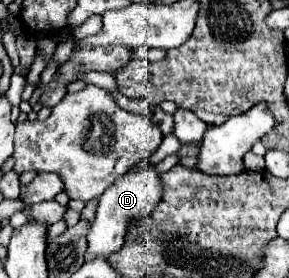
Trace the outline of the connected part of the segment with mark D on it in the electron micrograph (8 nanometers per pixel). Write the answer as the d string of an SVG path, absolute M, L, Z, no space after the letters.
M145 165L139 171L129 171L123 177L119 177L115 183L111 183L99 199L97 215L87 235L89 257L105 259L109 253L119 251L125 233L129 229L129 221L139 221L141 217L149 217L149 213L153 213L153 209L157 207L159 199L161 199L161 175L157 173L155 165Z

